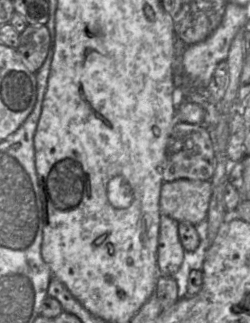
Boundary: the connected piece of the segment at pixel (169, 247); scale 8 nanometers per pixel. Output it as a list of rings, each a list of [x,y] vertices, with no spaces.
[[[162,214],[159,234],[157,253],[159,274],[173,276],[180,268],[185,253],[179,238],[178,222]]]

